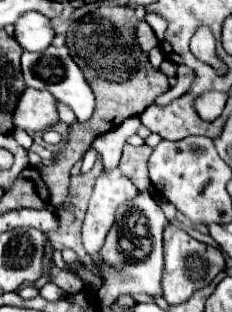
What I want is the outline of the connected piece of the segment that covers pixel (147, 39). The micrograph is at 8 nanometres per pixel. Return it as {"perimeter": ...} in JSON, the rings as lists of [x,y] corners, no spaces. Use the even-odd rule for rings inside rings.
{"perimeter":[[[142,21],[142,23],[138,23],[138,29],[136,29],[136,37],[138,37],[138,43],[140,43],[140,47],[148,53],[152,47],[156,47],[160,41],[156,39],[156,35],[154,35],[154,31],[150,29],[150,25],[146,23],[146,21]]]}

